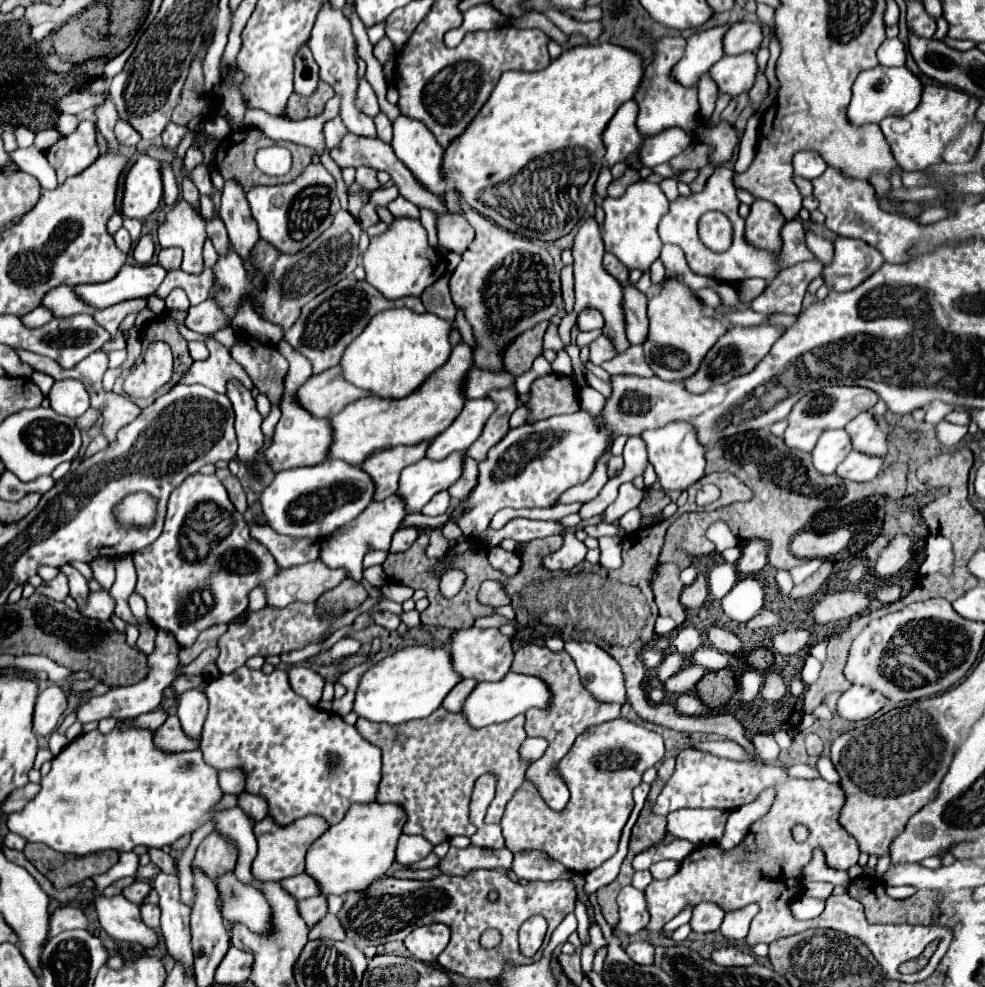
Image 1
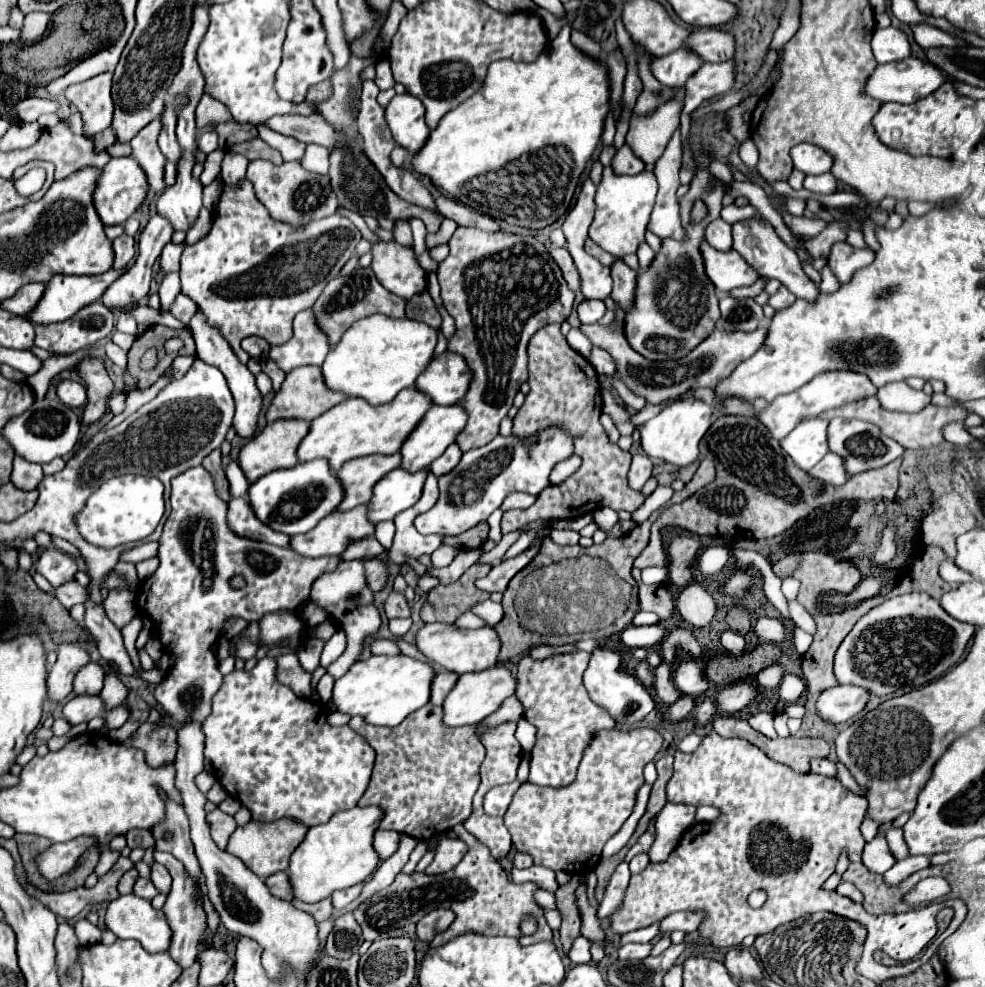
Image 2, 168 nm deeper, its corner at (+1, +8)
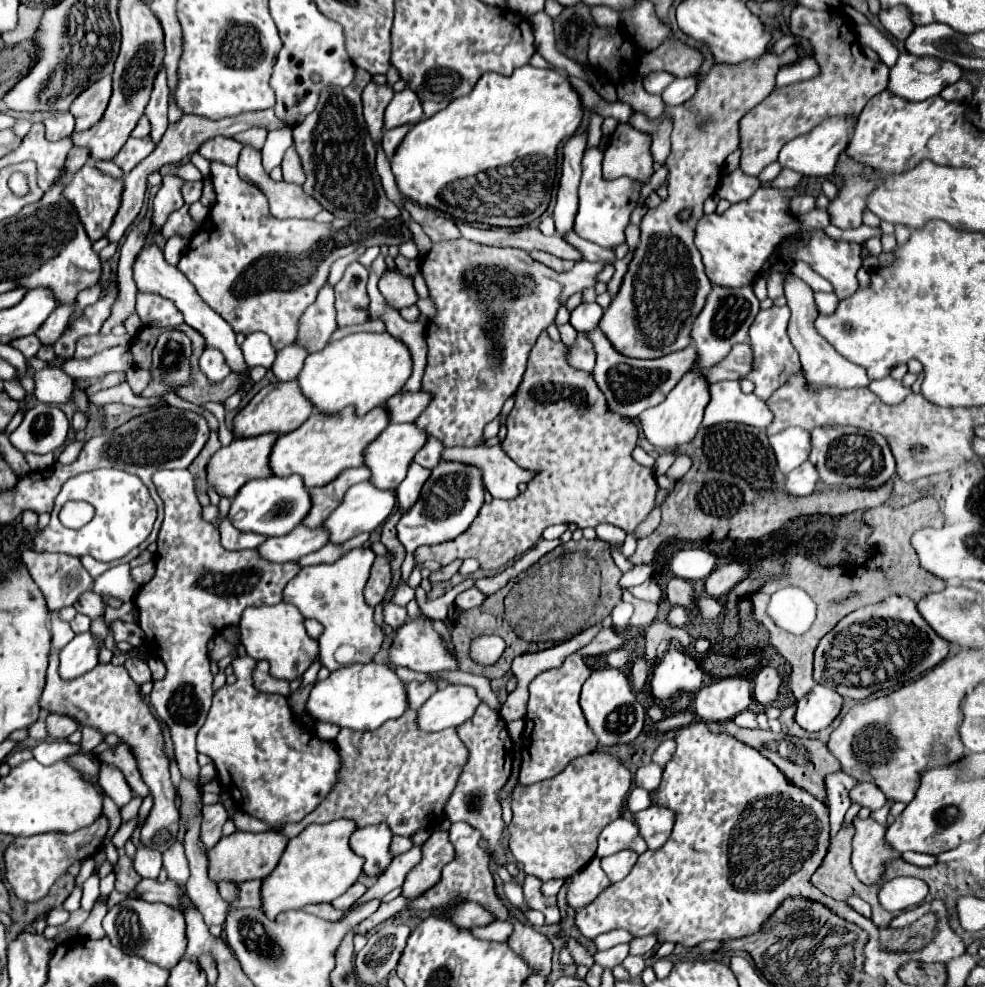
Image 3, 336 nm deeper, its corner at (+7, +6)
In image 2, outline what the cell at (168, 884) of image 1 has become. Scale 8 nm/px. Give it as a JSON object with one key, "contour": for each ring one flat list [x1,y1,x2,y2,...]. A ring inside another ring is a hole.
{"contour":[[156,862,152,864,152,876,150,876,150,880,152,880,154,886,158,888,158,892,162,892,162,894,168,896,170,886,172,886,172,878,170,878,168,870,166,870,162,864,156,864]]}

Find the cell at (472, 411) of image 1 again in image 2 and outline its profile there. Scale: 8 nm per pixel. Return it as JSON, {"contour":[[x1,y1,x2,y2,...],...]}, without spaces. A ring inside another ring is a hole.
{"contour":[[460,404,430,408,400,450,402,468,416,472,430,466,452,442,456,442,456,436,466,426,466,420,466,410]]}

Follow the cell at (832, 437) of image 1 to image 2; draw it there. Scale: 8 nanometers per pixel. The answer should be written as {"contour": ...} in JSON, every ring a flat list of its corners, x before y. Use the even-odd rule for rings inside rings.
{"contour":[[824,418,804,420,780,444,800,468,808,470,830,452,826,444,826,432,828,420]]}

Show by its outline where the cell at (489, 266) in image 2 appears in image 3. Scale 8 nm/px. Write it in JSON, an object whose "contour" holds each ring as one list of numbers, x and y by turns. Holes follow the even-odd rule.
{"contour":[[452,240,452,242,440,242,440,244,434,244,430,248,430,252,426,254,426,258,422,260,420,264,420,272,424,276,424,282,428,286,428,292,430,292,430,300,434,302,436,306,436,314,430,318,428,326,426,326,426,344,428,344,428,364,426,364,426,370,424,370,424,378,422,378,422,388,424,392,430,394,430,404,424,408,424,412,416,418,416,426,420,426,422,430,426,430,430,436,436,436,444,446,478,446,480,444,480,438,482,438,482,430,488,422,492,422,500,410,502,410,502,404,516,392,522,376,524,376,524,370,526,370,526,360,528,360,528,352,532,350,536,338,540,336,542,330,546,330,546,326,550,326,556,318,556,312,560,308,562,302,568,300,568,296,572,296,574,292,580,292,584,288,592,288,596,286,596,278,600,274,600,270,604,270,606,262,586,262,586,260,580,260,574,264,572,270,568,272,554,272,550,270,548,266,532,260,524,250,518,250,518,248,492,248,492,246,484,246,484,244,476,244,476,242,470,242,470,240]]}

